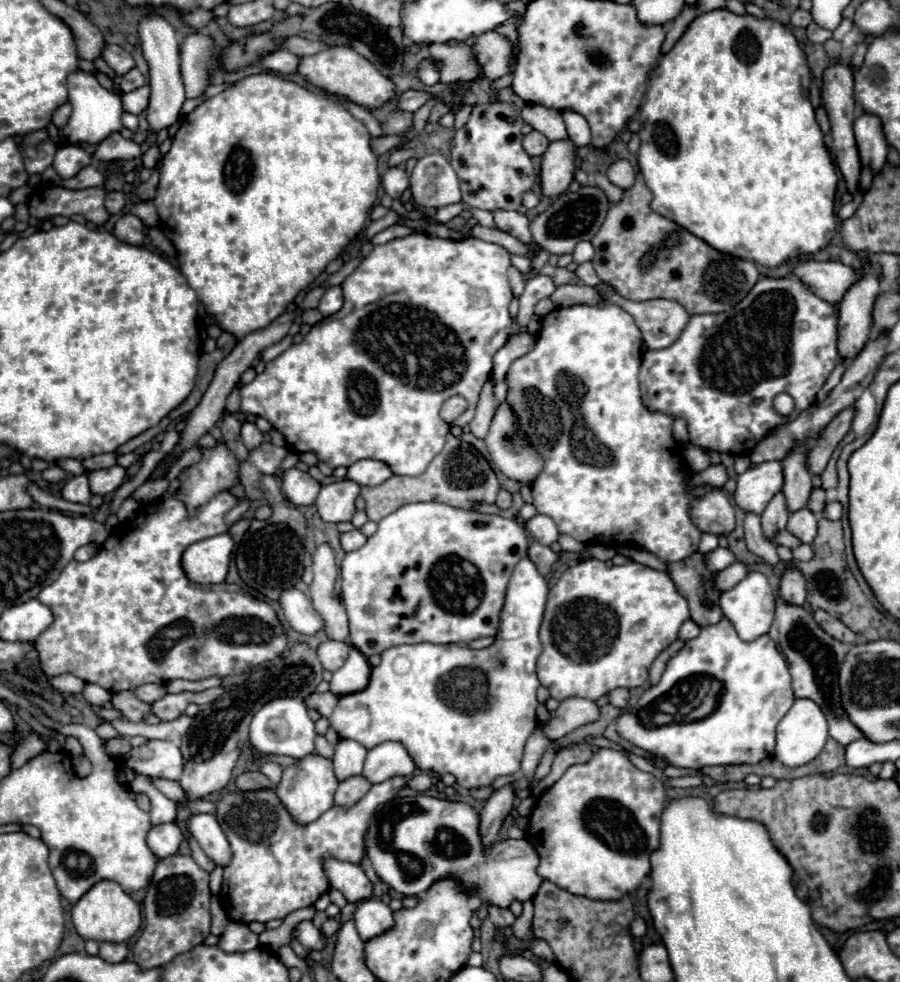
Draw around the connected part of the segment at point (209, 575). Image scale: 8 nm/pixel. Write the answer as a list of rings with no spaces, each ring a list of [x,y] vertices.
[[[230,534],[212,536],[186,548],[182,566],[186,576],[198,584],[220,584],[226,580],[234,540]]]

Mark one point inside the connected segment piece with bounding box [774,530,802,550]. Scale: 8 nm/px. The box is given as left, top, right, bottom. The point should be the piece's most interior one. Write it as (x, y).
(785, 538)

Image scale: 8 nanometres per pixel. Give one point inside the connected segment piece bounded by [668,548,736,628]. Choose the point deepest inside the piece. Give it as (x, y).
(692, 577)

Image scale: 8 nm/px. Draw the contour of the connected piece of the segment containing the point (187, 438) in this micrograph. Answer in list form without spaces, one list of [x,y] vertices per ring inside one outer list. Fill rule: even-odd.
[[[318,286],[318,288],[312,288],[308,294],[306,294],[306,298],[302,300],[302,304],[294,310],[294,312],[286,312],[286,314],[282,314],[282,316],[278,316],[268,328],[264,328],[264,330],[258,330],[258,332],[252,332],[252,334],[248,334],[244,340],[240,340],[236,346],[234,346],[234,350],[218,364],[218,368],[216,368],[216,374],[214,374],[214,378],[212,378],[212,382],[210,382],[210,386],[208,386],[208,390],[204,392],[204,396],[202,396],[202,400],[200,400],[200,404],[192,410],[192,414],[190,414],[190,418],[188,418],[188,424],[186,424],[186,428],[182,430],[182,434],[180,434],[180,444],[174,448],[174,452],[170,454],[170,456],[180,456],[180,454],[184,454],[188,448],[192,448],[194,444],[198,444],[198,438],[202,436],[202,434],[206,434],[220,418],[222,418],[222,414],[224,414],[224,404],[226,404],[226,398],[228,398],[228,394],[234,390],[234,386],[240,382],[240,376],[256,362],[256,358],[260,356],[260,352],[264,352],[264,348],[268,348],[268,346],[272,346],[272,344],[276,344],[276,342],[280,342],[286,334],[288,334],[288,330],[290,330],[290,326],[294,324],[294,320],[296,320],[296,316],[298,314],[302,314],[304,310],[310,310],[310,308],[316,308],[318,306],[318,302],[320,302],[320,298],[324,296],[324,288],[322,286]]]

